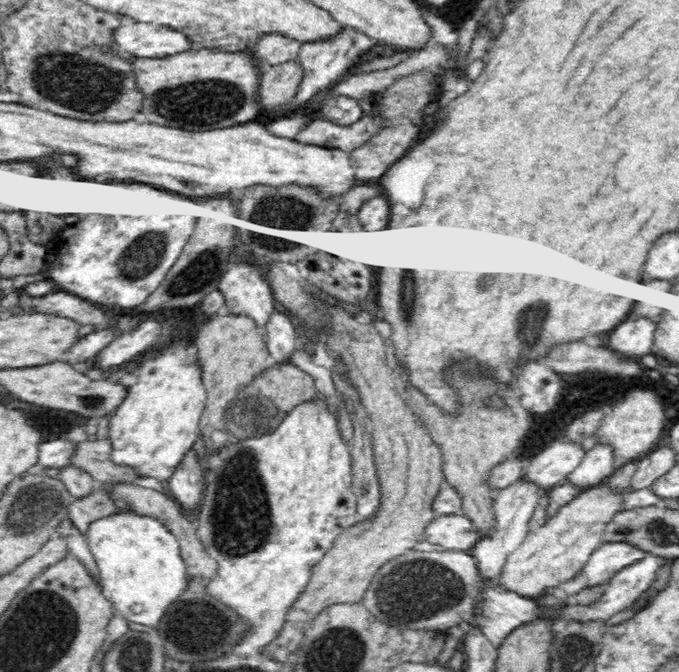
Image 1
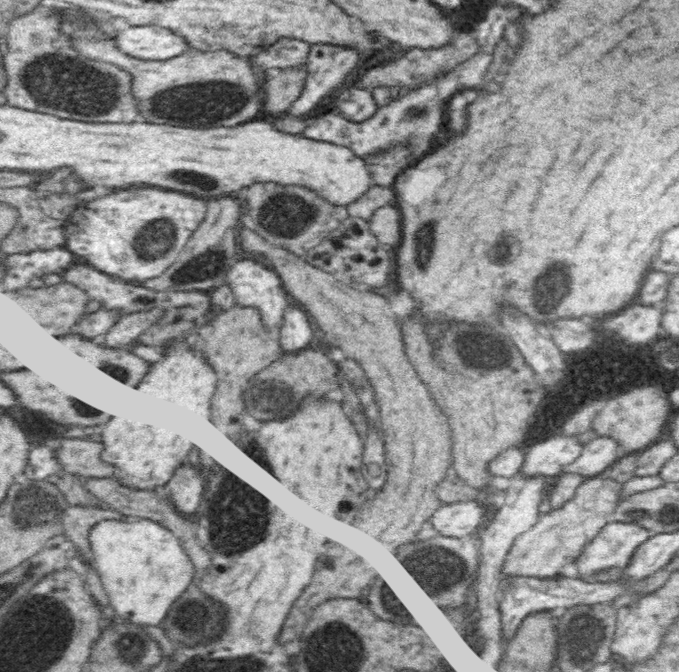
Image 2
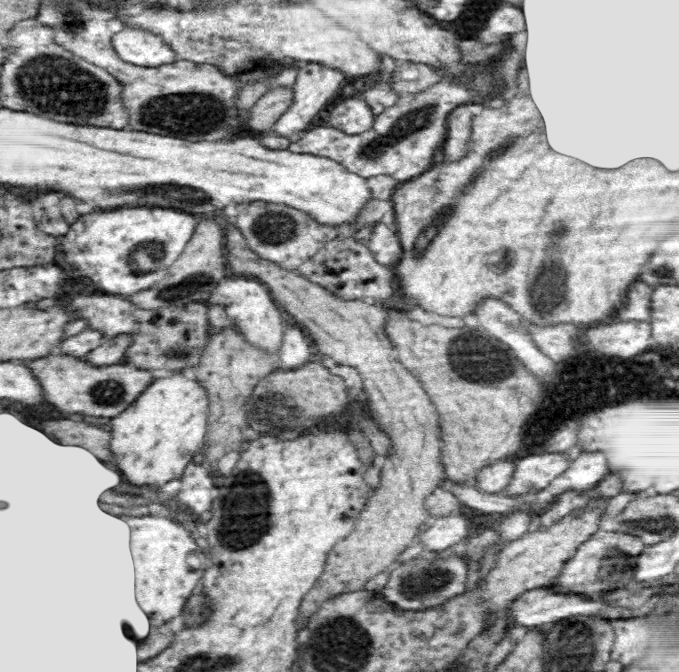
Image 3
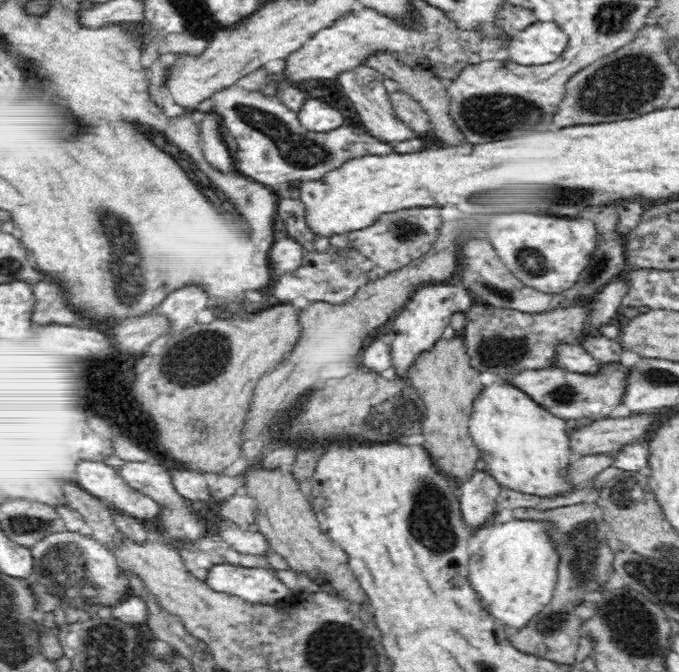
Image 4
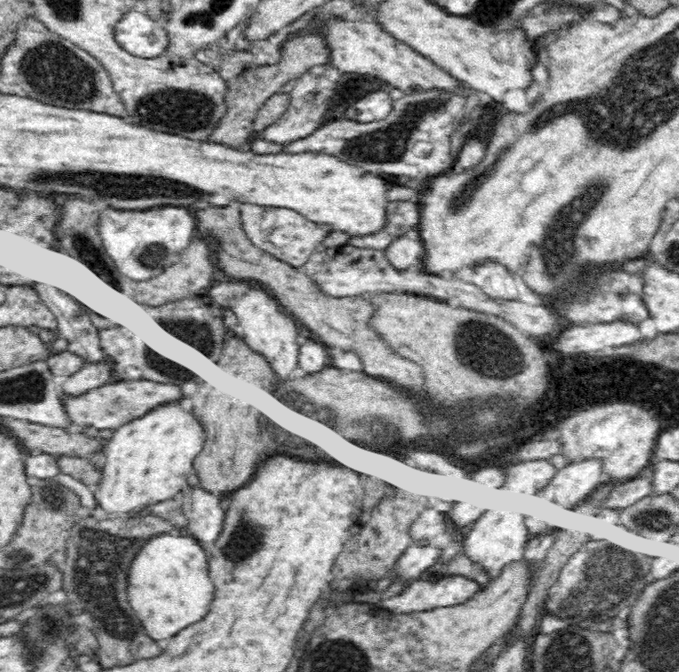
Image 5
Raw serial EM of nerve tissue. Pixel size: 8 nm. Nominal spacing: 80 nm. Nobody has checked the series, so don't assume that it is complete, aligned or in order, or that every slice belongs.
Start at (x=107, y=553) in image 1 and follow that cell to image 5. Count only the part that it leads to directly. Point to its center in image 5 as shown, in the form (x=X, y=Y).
(x=170, y=587)

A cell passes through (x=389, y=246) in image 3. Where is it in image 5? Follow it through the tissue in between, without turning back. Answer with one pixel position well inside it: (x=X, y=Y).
(x=407, y=252)

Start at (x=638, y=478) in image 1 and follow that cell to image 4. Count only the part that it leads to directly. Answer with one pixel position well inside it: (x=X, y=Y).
(x=47, y=491)

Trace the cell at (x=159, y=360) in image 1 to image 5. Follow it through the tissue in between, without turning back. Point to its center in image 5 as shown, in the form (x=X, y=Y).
(x=150, y=459)

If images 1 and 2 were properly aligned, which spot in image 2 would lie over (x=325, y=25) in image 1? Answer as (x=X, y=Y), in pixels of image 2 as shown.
(x=334, y=21)

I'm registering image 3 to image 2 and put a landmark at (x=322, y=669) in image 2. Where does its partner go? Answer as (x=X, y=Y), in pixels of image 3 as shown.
(x=327, y=662)

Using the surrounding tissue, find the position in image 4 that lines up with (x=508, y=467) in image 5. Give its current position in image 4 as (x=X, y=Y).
(x=174, y=476)

